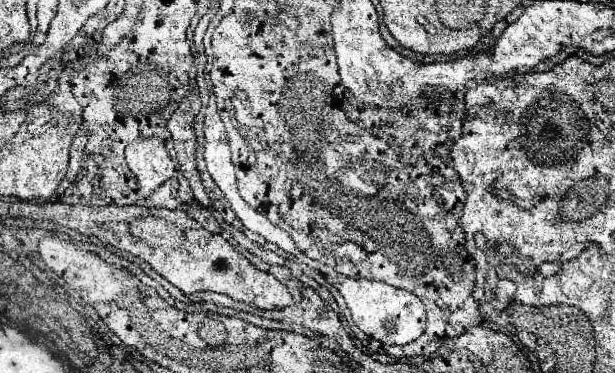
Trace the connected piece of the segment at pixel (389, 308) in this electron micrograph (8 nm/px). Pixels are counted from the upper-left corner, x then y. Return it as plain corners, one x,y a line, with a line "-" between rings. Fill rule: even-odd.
325,273
325,277
347,301
355,325
369,337
381,341
383,345
407,345
423,335
427,325
427,311
423,309
423,301
419,301
419,297
413,293
379,281
349,279
339,273

